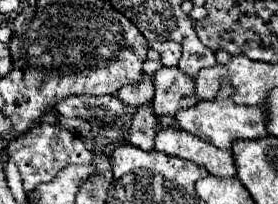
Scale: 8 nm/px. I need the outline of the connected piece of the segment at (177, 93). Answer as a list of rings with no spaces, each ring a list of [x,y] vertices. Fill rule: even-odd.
[[[162,67],[154,79],[156,95],[154,95],[154,115],[158,117],[174,117],[180,109],[192,107],[196,103],[194,97],[194,79],[182,75],[178,69]]]

